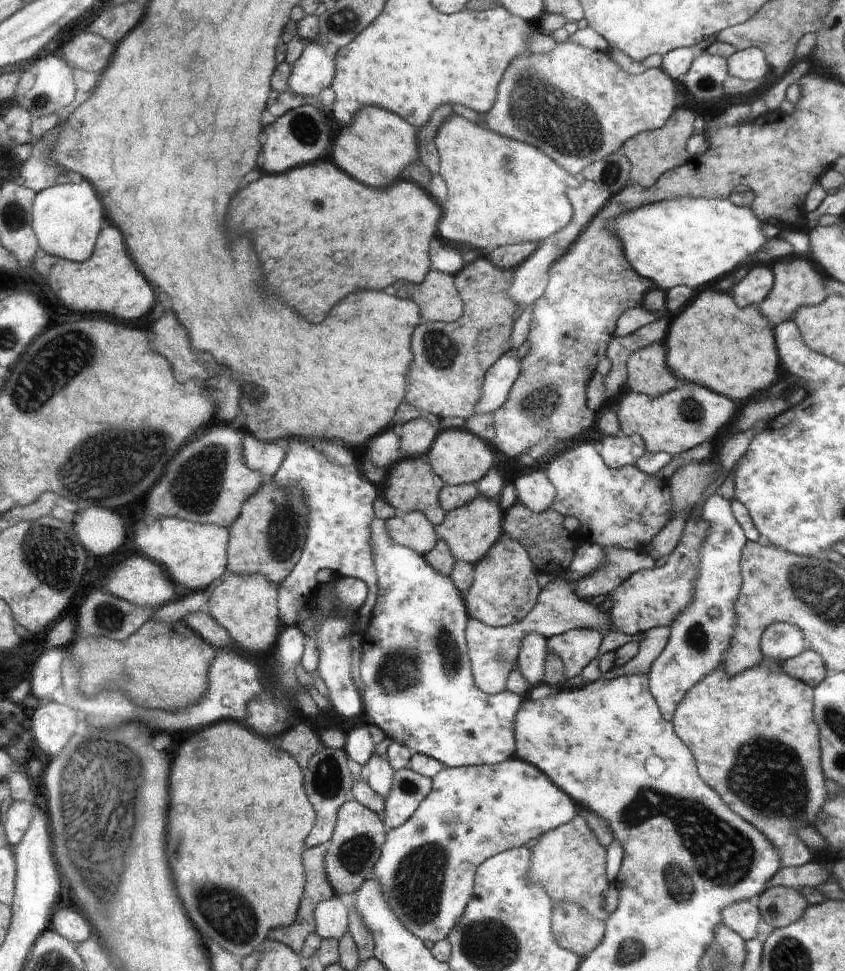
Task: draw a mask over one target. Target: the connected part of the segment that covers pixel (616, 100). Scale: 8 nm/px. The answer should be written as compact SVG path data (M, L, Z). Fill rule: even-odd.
M568 39L556 44L552 52L542 54L525 51L514 60L514 68L506 72L502 88L498 88L498 104L486 112L487 128L500 136L534 144L574 177L579 177L589 164L613 155L622 144L640 132L665 126L676 108L674 82L666 72L649 68L644 73L630 74L612 60L605 51L593 51Z

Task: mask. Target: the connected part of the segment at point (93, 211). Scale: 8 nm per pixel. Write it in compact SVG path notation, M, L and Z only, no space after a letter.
M84 178L79 184L59 184L38 193L35 203L34 228L41 240L41 248L71 261L86 263L97 251L102 230L106 227L106 208L96 188Z

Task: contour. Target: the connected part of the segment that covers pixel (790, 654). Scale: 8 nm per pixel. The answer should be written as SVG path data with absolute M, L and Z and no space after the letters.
M786 622L770 624L760 636L760 657L784 663L804 652L808 646L800 628Z

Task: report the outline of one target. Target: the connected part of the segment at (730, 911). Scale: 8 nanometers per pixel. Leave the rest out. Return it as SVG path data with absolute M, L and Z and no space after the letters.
M738 900L721 911L721 922L737 932L745 941L756 939L758 936L760 918L760 909L750 900Z

